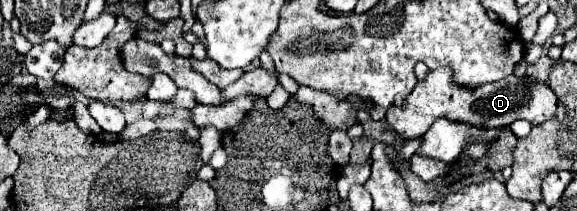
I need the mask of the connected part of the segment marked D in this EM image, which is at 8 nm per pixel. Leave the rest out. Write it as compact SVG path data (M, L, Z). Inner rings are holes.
M440 67L428 71L426 79L416 83L414 91L406 97L406 101L400 107L388 109L386 121L388 127L400 133L404 139L414 139L422 137L438 117L464 121L482 129L508 127L516 119L526 119L532 125L540 125L556 113L556 103L558 103L556 93L544 81L528 79L528 75L516 77L512 73L496 83L486 83L476 89L464 89L462 85L456 85L456 81L452 81L452 69Z

